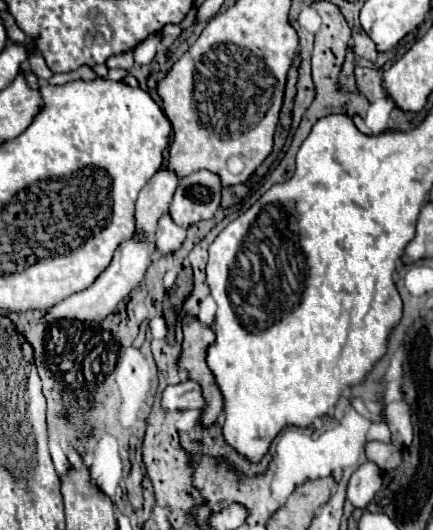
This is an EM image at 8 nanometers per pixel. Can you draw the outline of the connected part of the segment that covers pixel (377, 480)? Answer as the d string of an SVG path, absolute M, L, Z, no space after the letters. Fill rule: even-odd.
M365 462L359 470L353 472L349 480L347 500L353 504L353 508L365 510L369 502L375 498L379 488L381 488L381 470L373 462Z

